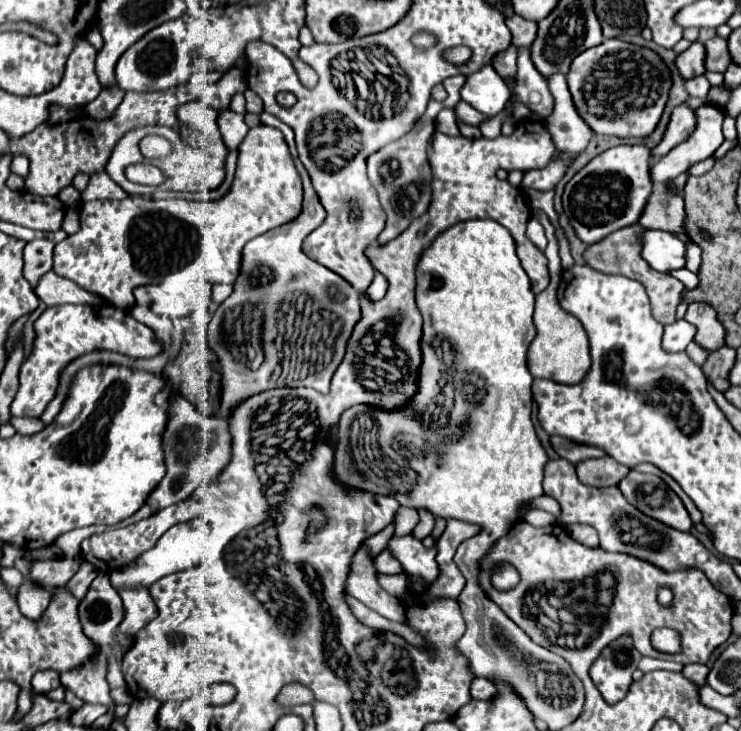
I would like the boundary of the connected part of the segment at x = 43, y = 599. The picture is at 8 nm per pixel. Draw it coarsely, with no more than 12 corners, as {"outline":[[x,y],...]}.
{"outline":[[25,581],[19,589],[19,611],[38,620],[49,593]]}

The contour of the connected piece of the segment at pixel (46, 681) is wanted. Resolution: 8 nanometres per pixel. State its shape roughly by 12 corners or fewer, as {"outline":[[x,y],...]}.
{"outline":[[57,671],[35,673],[35,693],[47,693],[61,685]]}

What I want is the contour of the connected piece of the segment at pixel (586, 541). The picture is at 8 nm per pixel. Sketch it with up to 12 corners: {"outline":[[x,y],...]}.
{"outline":[[571,525],[569,535],[587,547],[599,545],[591,525]]}

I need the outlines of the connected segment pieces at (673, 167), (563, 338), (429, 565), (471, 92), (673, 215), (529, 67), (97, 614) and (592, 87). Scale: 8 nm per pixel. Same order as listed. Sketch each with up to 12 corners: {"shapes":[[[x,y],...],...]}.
{"shapes":[[[695,109],[695,131],[651,161],[653,183],[667,185],[723,143],[725,113]],[[555,228],[545,229],[549,287],[537,295],[535,339],[527,351],[533,377],[579,383],[591,367],[579,319],[555,297],[562,267]],[[413,535],[391,537],[387,549],[409,577],[437,579],[435,547]],[[493,65],[467,77],[461,99],[497,115],[509,89]],[[653,191],[639,223],[685,233],[681,193]],[[519,47],[515,93],[533,113],[547,119],[553,97],[545,77]],[[99,573],[77,607],[83,633],[111,647],[123,605]],[[605,39],[567,73],[601,135],[647,137],[671,89],[657,53]]]}

